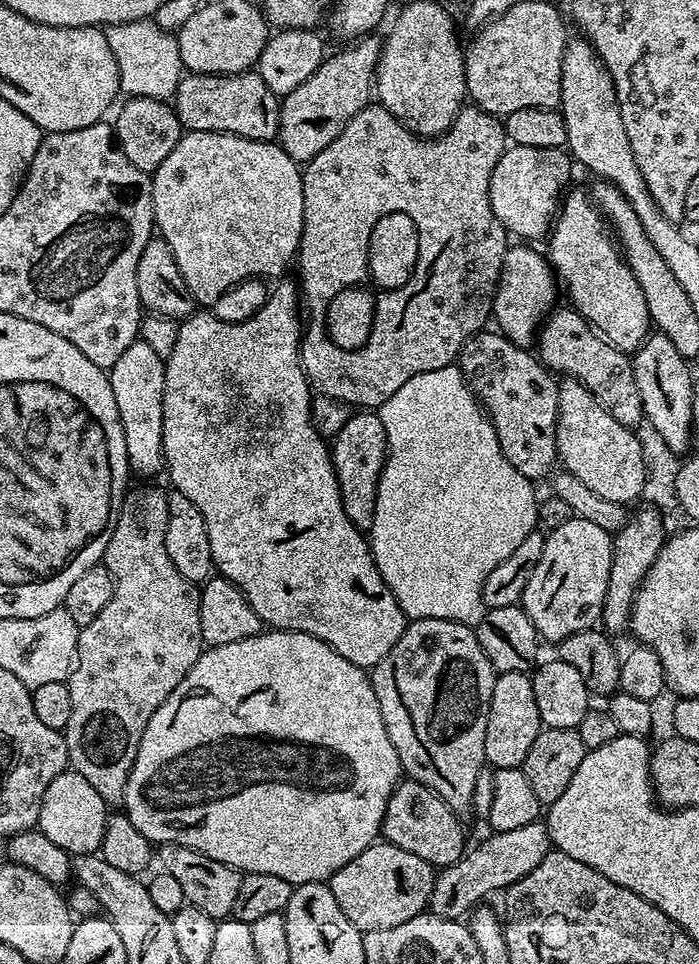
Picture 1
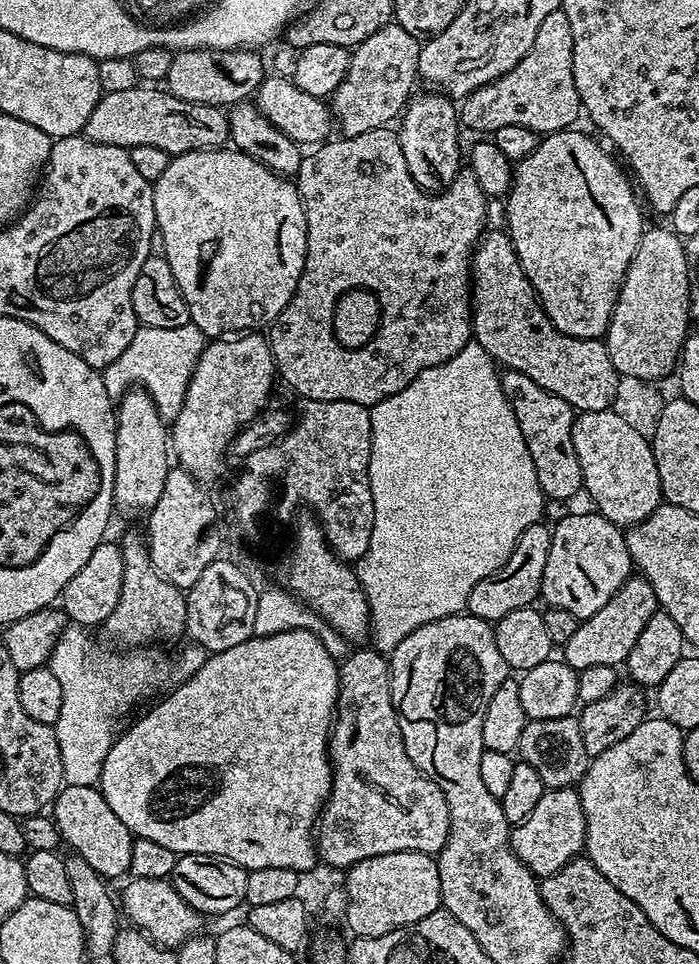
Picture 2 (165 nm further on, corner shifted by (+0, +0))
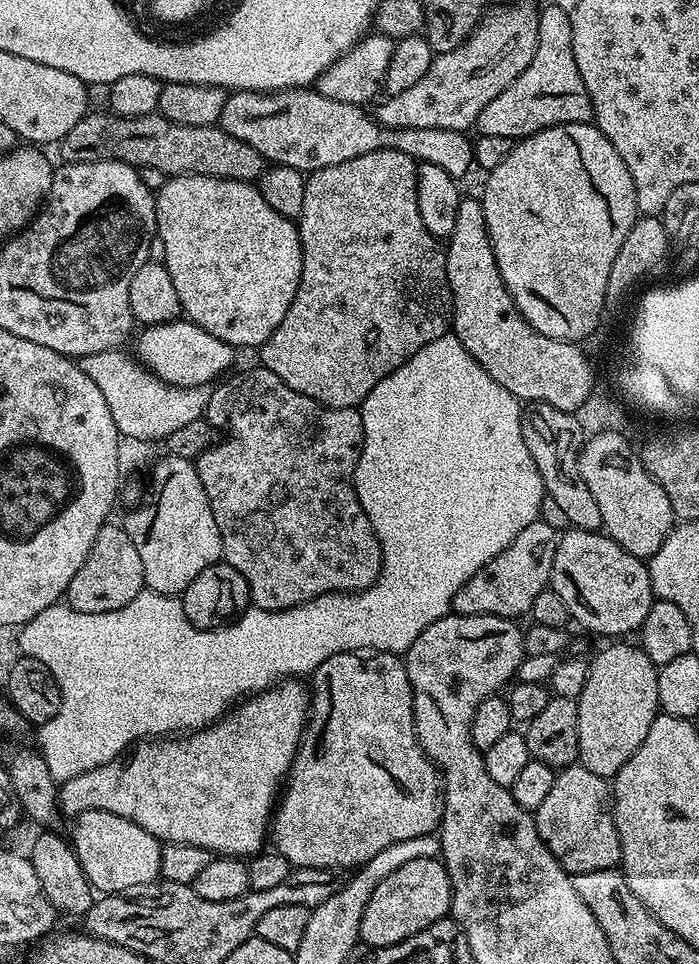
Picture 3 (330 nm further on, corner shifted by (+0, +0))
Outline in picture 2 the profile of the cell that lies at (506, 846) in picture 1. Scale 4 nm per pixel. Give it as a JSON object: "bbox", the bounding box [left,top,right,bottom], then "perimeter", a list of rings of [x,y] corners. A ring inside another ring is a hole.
{"bbox":[510,787,586,878],"perimeter":[[[575,787],[550,788],[544,791],[538,806],[522,823],[510,832],[514,854],[537,878],[553,876],[562,866],[577,859],[584,852],[586,818],[582,814],[582,802]]]}

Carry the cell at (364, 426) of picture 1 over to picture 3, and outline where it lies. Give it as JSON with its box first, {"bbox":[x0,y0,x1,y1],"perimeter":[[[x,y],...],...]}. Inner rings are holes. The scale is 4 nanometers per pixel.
{"bbox":[194,367,382,612],"perimeter":[[[255,367],[237,376],[229,375],[212,388],[206,419],[213,429],[220,431],[221,428],[228,437],[225,440],[217,439],[211,448],[207,448],[194,461],[198,478],[202,478],[202,490],[206,490],[206,498],[210,502],[210,510],[214,510],[214,522],[218,522],[218,534],[222,538],[224,551],[223,563],[234,566],[234,570],[246,578],[251,603],[271,612],[293,608],[331,592],[360,592],[376,581],[382,566],[380,543],[370,526],[370,518],[366,518],[366,510],[362,510],[362,502],[358,502],[356,486],[352,483],[364,445],[360,413],[356,408],[327,408],[325,404],[306,398],[306,394],[298,394],[298,390],[290,390],[290,386],[286,386],[286,382],[282,382],[282,378],[278,378],[278,374],[268,368]]]}

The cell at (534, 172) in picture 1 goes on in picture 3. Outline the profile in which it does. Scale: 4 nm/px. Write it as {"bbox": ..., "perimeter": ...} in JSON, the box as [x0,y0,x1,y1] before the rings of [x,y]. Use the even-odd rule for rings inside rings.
{"bbox":[218,87,473,178],"perimeter":[[[311,87],[285,88],[282,92],[233,91],[222,106],[218,126],[226,134],[238,138],[238,142],[246,142],[246,146],[254,146],[254,150],[258,150],[258,154],[262,154],[269,165],[290,166],[305,174],[311,174],[330,166],[338,166],[342,162],[350,162],[350,158],[358,158],[362,154],[373,152],[379,148],[397,148],[411,160],[421,164],[442,166],[442,170],[446,170],[446,174],[457,178],[463,178],[468,171],[473,171],[473,141],[467,140],[469,137],[465,133],[454,130],[386,128],[373,119],[369,113],[368,117],[364,112],[367,111],[359,104],[334,102],[334,98],[326,98]]]}

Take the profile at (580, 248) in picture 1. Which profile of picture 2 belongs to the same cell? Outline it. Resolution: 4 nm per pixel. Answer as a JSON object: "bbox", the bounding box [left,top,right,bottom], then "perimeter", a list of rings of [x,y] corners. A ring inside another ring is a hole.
{"bbox":[506,131,646,340],"perimeter":[[[576,131],[547,133],[534,154],[515,165],[512,186],[506,196],[506,231],[518,254],[518,262],[522,262],[526,278],[530,278],[530,286],[534,286],[536,299],[553,326],[567,336],[598,340],[608,331],[630,258],[634,258],[634,250],[638,250],[646,221],[640,213],[637,189],[631,179],[628,181],[624,177],[621,161],[611,151],[608,153],[595,135],[587,136]]]}

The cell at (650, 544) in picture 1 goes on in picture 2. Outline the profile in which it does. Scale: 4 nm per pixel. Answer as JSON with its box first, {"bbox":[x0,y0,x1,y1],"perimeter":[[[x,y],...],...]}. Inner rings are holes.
{"bbox":[562,574,658,673],"perimeter":[[[639,574],[628,577],[628,581],[590,618],[580,621],[578,630],[562,646],[562,659],[565,664],[577,673],[586,670],[590,666],[610,666],[616,668],[623,665],[628,659],[630,650],[634,650],[634,642],[638,642],[638,634],[642,634],[646,622],[658,610],[656,595],[650,586],[650,582]]]}

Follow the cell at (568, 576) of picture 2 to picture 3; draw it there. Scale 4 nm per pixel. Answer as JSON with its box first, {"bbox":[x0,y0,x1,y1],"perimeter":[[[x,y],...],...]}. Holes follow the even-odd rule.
{"bbox":[550,527,654,638],"perimeter":[[[569,527],[557,539],[550,587],[556,591],[558,598],[562,598],[562,602],[566,602],[566,610],[573,621],[577,620],[582,627],[589,628],[600,636],[612,636],[608,638],[624,638],[627,637],[624,636],[627,632],[635,633],[639,630],[646,614],[650,614],[654,599],[647,563],[641,557],[622,550],[618,542],[614,542],[600,530],[591,532]]]}

